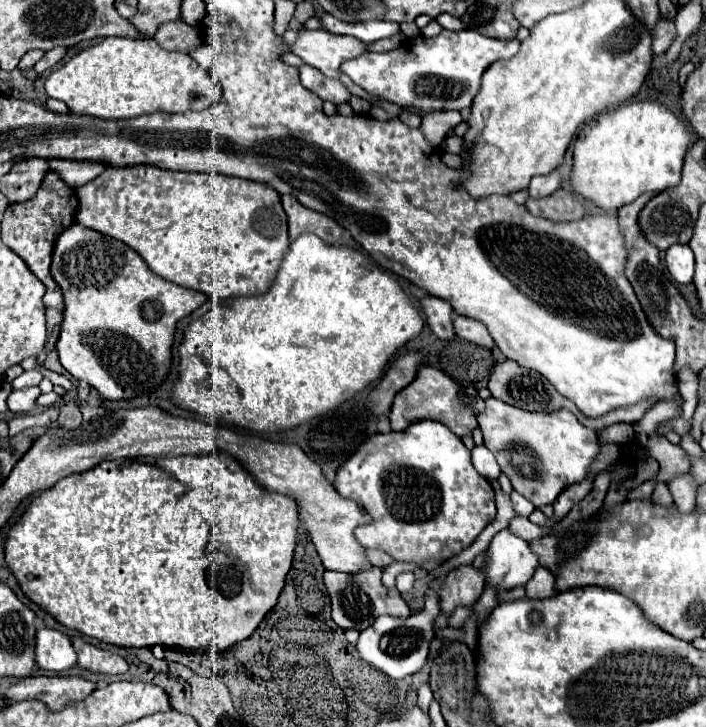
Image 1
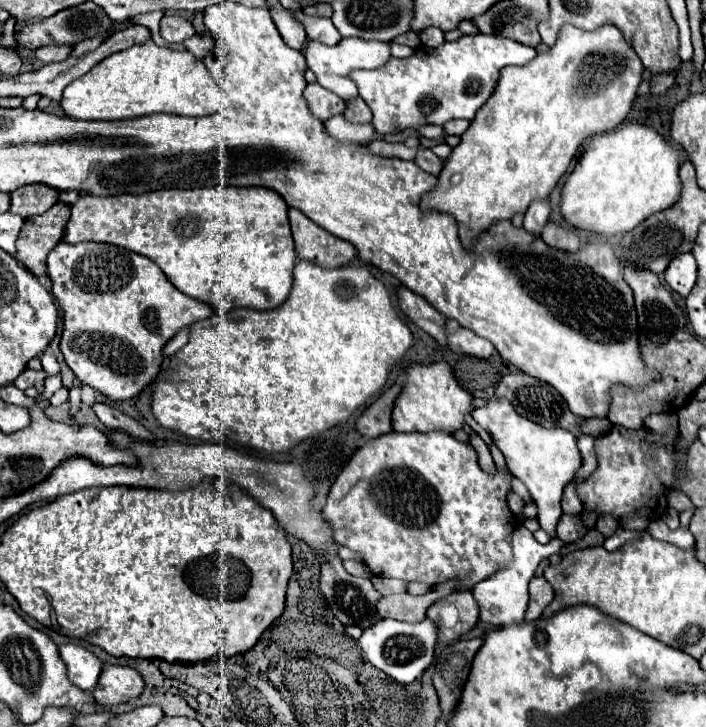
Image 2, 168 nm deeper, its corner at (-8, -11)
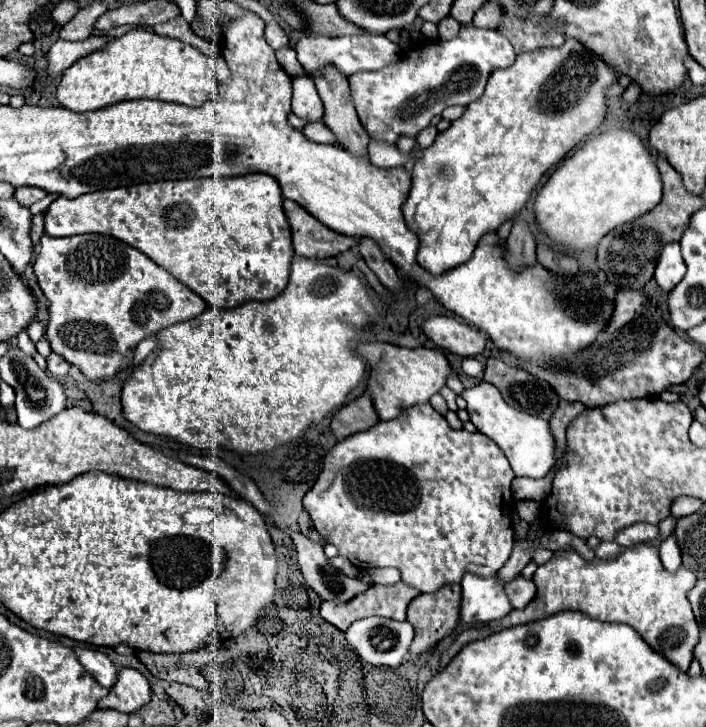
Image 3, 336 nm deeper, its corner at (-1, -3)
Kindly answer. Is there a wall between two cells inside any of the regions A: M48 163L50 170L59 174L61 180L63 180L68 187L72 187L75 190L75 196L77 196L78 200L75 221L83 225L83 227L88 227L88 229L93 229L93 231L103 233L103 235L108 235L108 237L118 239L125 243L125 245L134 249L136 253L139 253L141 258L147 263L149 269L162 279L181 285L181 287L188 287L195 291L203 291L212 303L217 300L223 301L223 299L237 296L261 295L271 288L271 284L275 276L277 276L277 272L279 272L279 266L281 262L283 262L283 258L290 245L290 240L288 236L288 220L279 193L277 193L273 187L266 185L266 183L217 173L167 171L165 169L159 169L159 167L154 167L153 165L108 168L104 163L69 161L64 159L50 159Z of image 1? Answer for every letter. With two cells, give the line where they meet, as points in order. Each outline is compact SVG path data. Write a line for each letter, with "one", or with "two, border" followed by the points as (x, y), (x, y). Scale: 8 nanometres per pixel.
A: two, border (107, 168), (85, 184), (74, 189)

